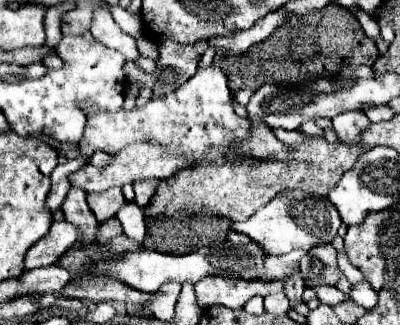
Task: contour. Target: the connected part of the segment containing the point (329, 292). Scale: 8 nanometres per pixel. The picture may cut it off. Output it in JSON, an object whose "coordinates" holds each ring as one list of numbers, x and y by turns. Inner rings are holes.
{"coordinates":[[315,287,315,293,317,293,319,301,327,303,327,305,337,305,337,303,343,303,343,301,351,299,347,293,339,291,337,287]]}

